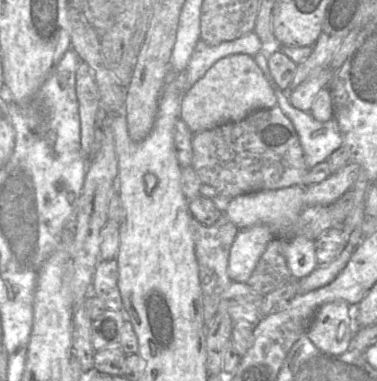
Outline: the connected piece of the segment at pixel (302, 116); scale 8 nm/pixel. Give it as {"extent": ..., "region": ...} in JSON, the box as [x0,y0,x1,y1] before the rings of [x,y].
{"extent":[269,77,343,169],"region":[[[271,77],[269,80],[277,97],[277,106],[290,119],[301,144],[305,165],[308,169],[324,162],[341,145],[343,138],[333,117],[326,122],[315,120],[309,112],[294,108]]]}

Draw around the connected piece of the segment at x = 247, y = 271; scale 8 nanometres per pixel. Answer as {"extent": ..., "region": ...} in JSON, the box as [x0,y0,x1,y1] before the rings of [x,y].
{"extent":[228,224,274,283],"region":[[[263,224],[239,230],[228,259],[230,280],[246,283],[268,243],[274,238],[271,229]]]}

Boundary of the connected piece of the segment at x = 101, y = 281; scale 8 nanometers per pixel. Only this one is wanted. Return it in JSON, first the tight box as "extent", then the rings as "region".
{"extent":[91,259,123,311],"region":[[[116,259],[99,261],[91,284],[91,293],[100,298],[107,309],[122,311],[123,303],[118,288],[118,263]]]}

